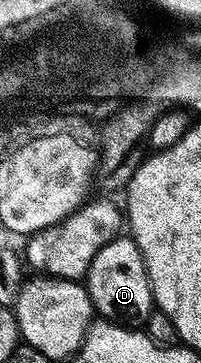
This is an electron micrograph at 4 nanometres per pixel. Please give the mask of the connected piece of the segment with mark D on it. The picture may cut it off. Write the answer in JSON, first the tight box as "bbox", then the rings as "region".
{"bbox":[86,235,154,326],"region":[[[118,235],[110,243],[106,243],[106,247],[98,251],[98,255],[94,255],[94,263],[90,263],[88,268],[86,288],[93,310],[101,318],[118,325],[143,326],[154,311],[146,263],[142,259],[142,251],[131,236]]]}

